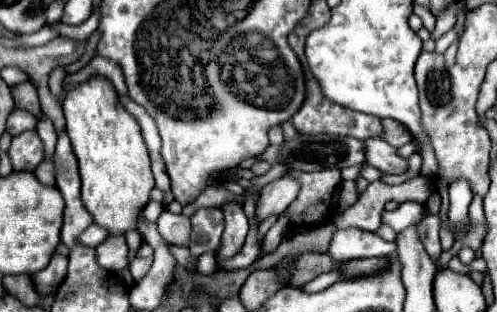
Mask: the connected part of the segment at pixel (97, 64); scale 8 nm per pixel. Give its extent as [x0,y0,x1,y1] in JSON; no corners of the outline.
[62,54,128,94]

